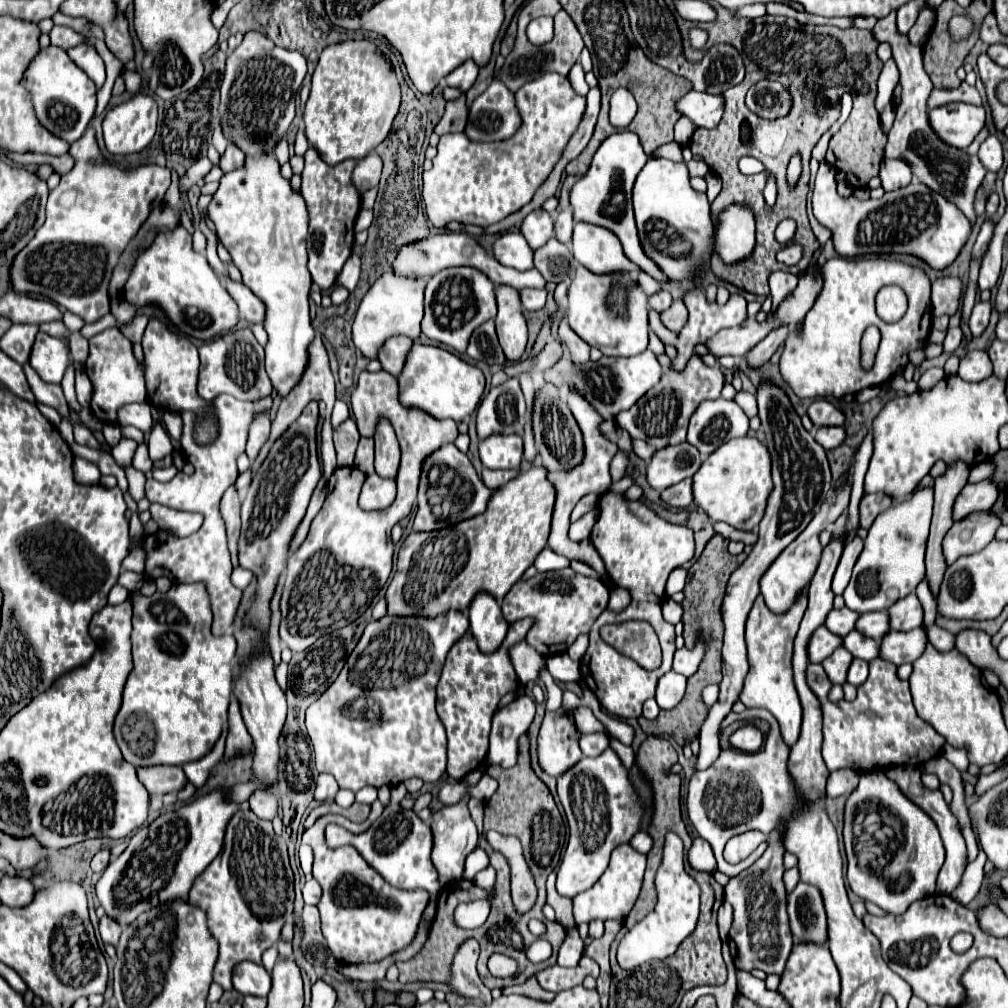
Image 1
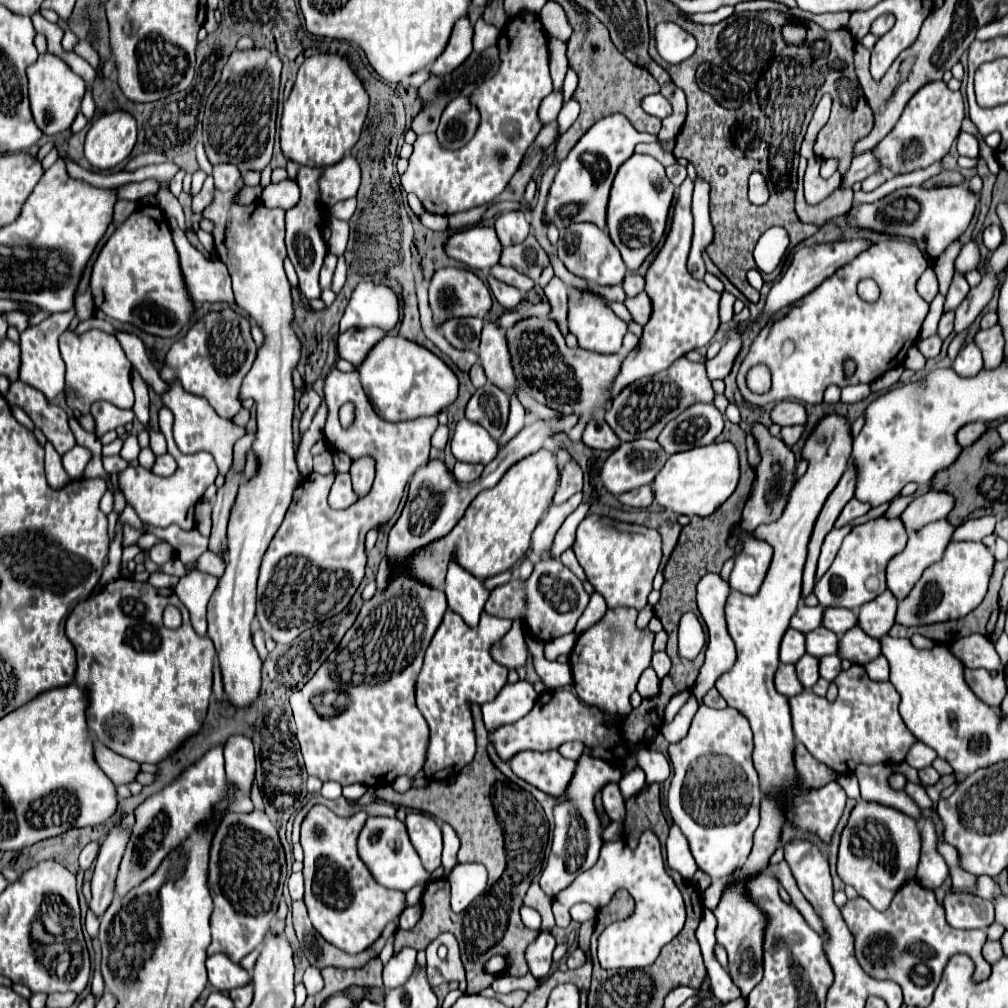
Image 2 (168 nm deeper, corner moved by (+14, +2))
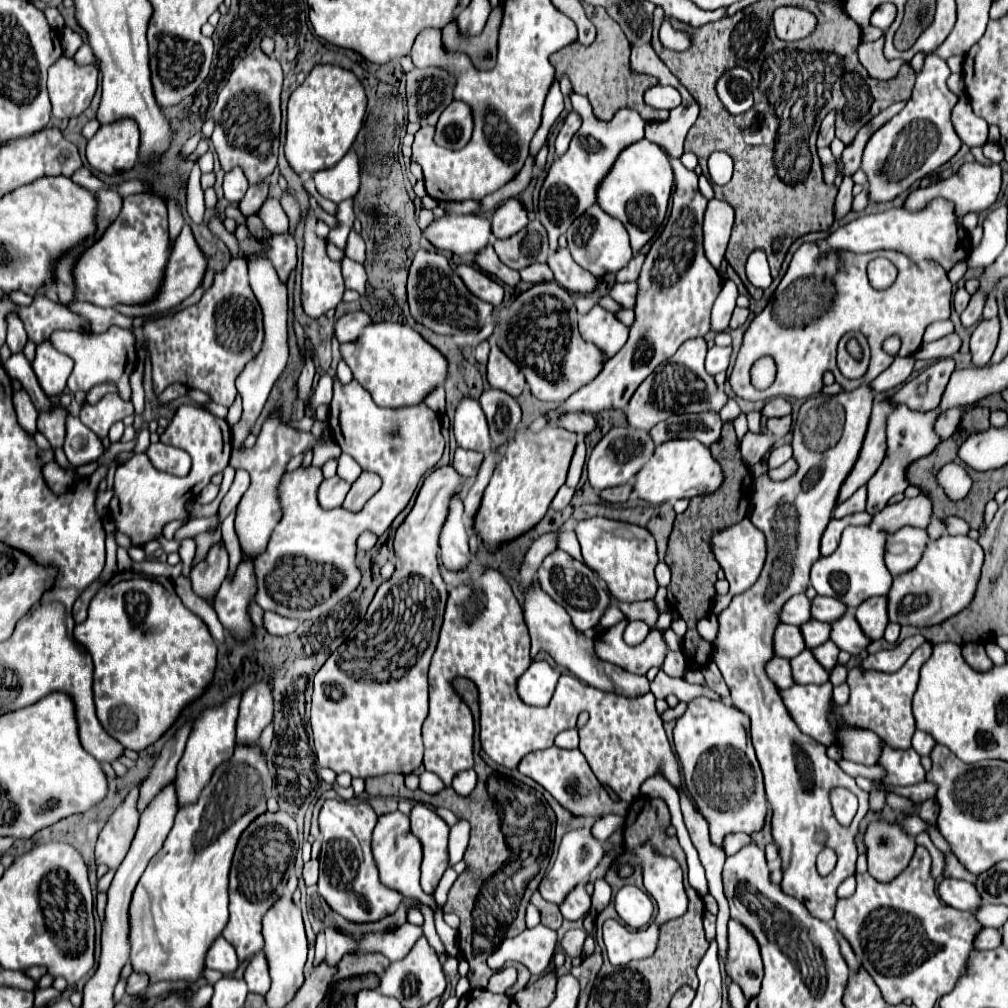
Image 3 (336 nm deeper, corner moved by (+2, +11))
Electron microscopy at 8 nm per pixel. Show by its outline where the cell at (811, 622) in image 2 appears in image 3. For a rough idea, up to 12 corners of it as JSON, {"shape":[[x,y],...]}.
{"shape":[[797,595],[781,609],[781,623],[803,625],[811,599]]}

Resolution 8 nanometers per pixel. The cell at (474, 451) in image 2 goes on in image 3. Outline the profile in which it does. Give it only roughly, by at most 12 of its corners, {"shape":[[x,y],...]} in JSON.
{"shape":[[475,399],[455,411],[453,433],[461,449],[493,447],[485,413]]}

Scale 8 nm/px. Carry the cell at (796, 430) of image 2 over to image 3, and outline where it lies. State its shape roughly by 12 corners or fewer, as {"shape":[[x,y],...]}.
{"shape":[[791,415],[767,419],[765,427],[779,439],[791,431]]}

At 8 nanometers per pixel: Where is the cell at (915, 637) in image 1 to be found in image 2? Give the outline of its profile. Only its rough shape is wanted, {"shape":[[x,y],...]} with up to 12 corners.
{"shape":[[861,628],[839,638],[839,658],[867,664],[881,654],[879,640]]}

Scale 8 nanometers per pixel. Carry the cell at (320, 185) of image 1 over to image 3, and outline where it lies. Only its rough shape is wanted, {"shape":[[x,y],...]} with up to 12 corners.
{"shape":[[317,217],[303,223],[303,301],[309,317],[339,305],[341,263],[329,259]]}

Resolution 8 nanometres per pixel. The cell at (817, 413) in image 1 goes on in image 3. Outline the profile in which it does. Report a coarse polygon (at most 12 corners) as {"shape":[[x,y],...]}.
{"shape":[[785,397],[771,399],[763,417],[785,417],[793,405]]}

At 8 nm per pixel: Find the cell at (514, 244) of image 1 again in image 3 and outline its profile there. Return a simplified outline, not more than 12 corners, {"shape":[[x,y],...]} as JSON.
{"shape":[[449,213],[425,237],[455,255],[481,253],[491,241],[483,215]]}

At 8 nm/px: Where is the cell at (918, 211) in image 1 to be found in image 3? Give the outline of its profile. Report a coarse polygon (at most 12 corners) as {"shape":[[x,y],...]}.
{"shape":[[965,163],[949,179],[917,187],[903,203],[925,209],[935,197],[957,219],[989,209],[1001,189],[999,165]]}

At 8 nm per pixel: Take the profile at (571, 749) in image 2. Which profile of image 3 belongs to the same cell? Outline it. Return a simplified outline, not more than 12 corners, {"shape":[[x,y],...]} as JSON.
{"shape":[[577,729],[559,733],[555,745],[563,749],[579,747]]}

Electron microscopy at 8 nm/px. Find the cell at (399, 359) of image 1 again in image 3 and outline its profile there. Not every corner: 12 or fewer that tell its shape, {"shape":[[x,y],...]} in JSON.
{"shape":[[365,311],[343,315],[335,323],[339,343],[353,343],[373,319]]}

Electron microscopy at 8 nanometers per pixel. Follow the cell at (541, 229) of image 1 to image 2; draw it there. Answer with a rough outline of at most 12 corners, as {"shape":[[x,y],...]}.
{"shape":[[521,210],[505,212],[495,220],[503,246],[521,244],[529,222]]}

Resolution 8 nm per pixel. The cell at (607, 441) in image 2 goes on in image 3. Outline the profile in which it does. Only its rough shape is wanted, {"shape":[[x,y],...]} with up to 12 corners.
{"shape":[[589,413],[563,415],[557,425],[577,435],[597,429]]}

